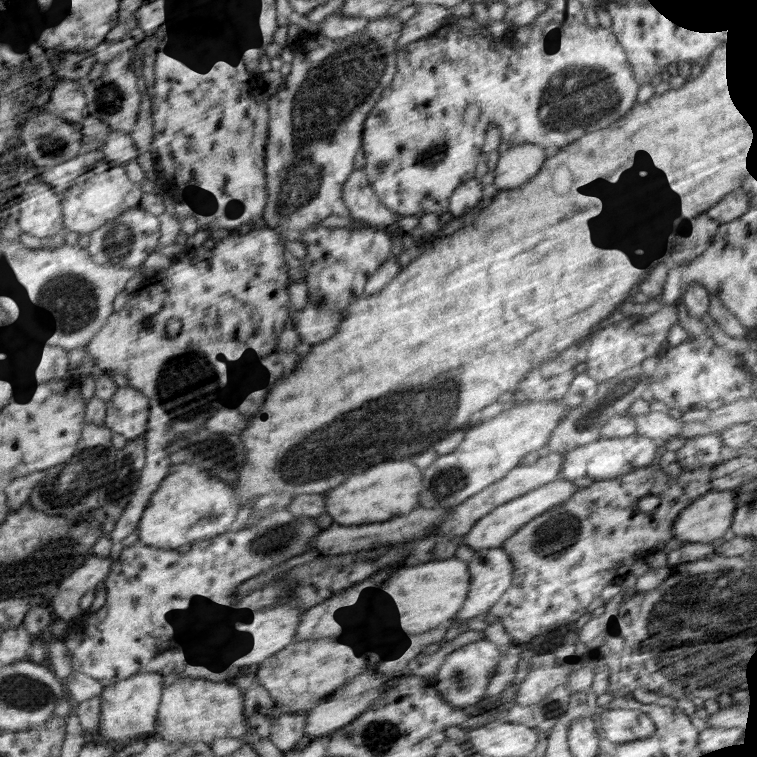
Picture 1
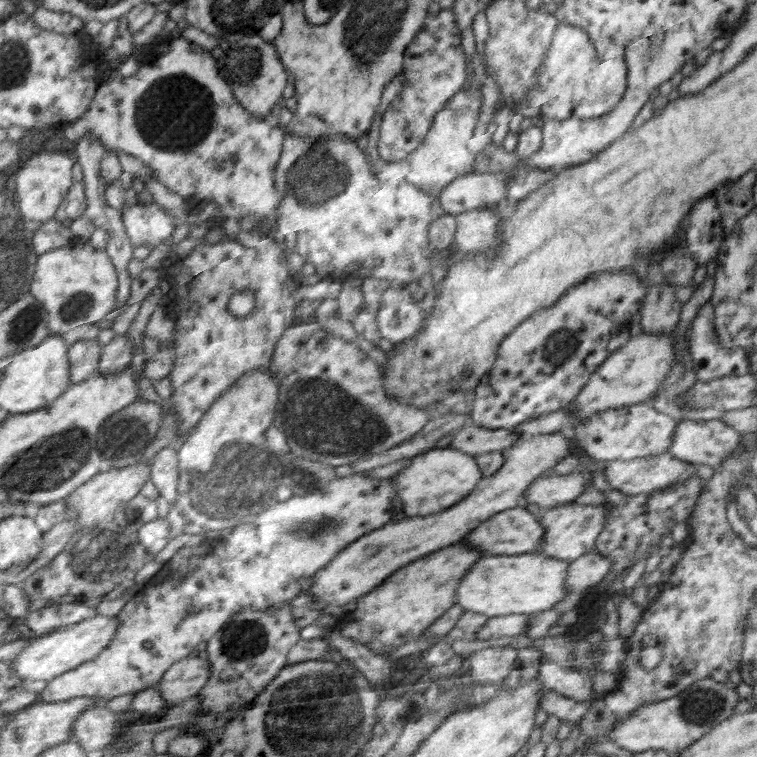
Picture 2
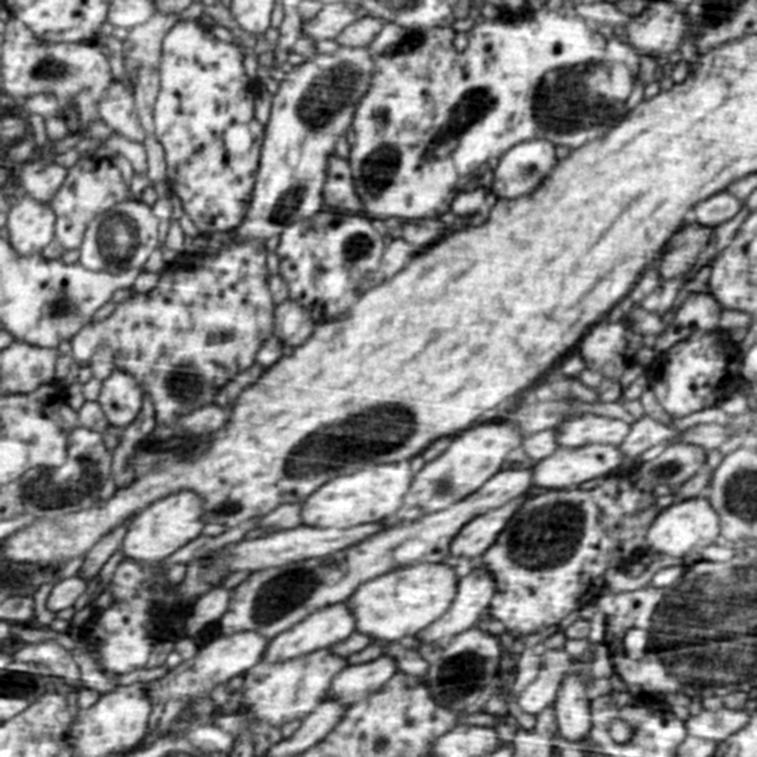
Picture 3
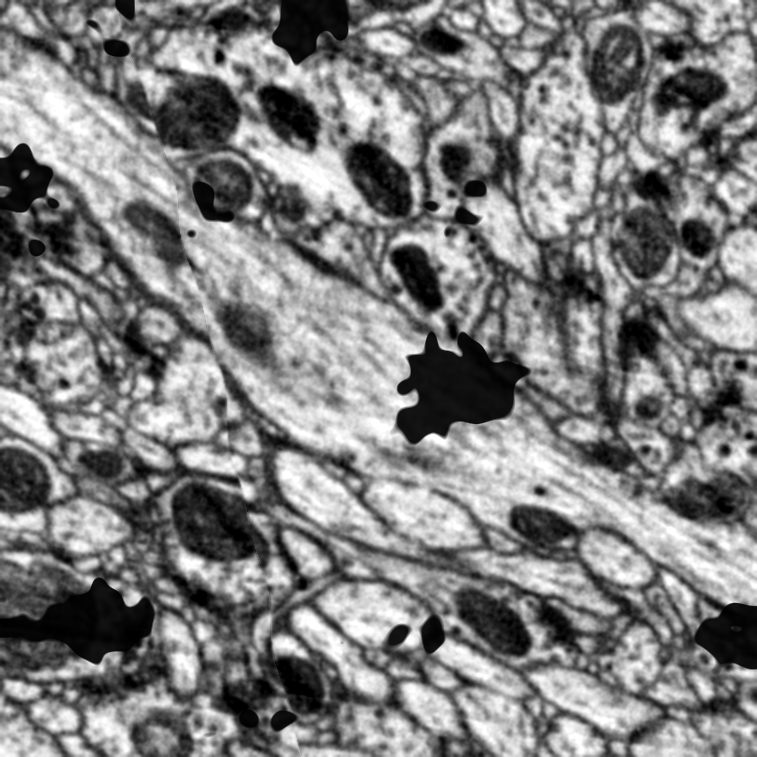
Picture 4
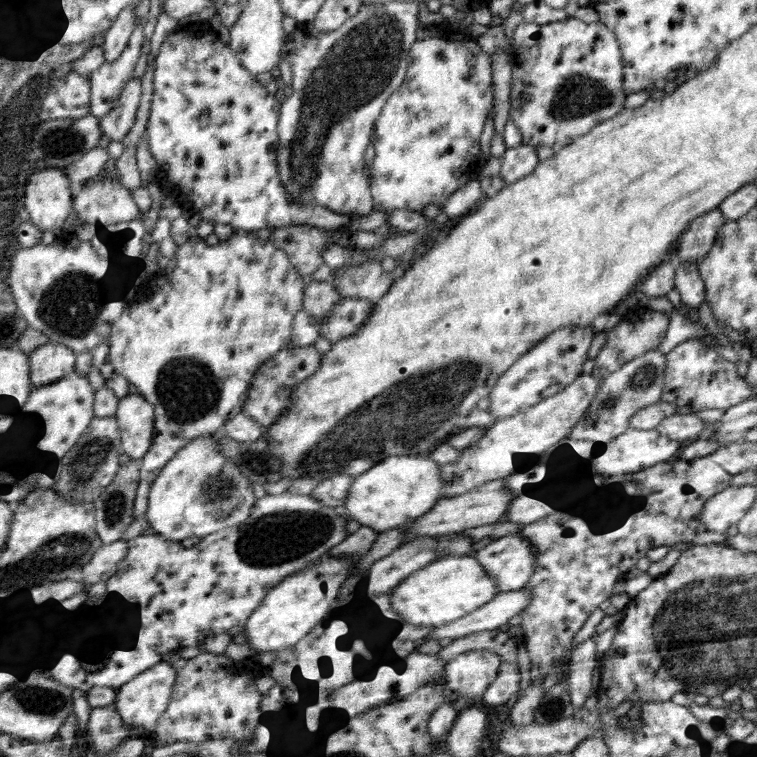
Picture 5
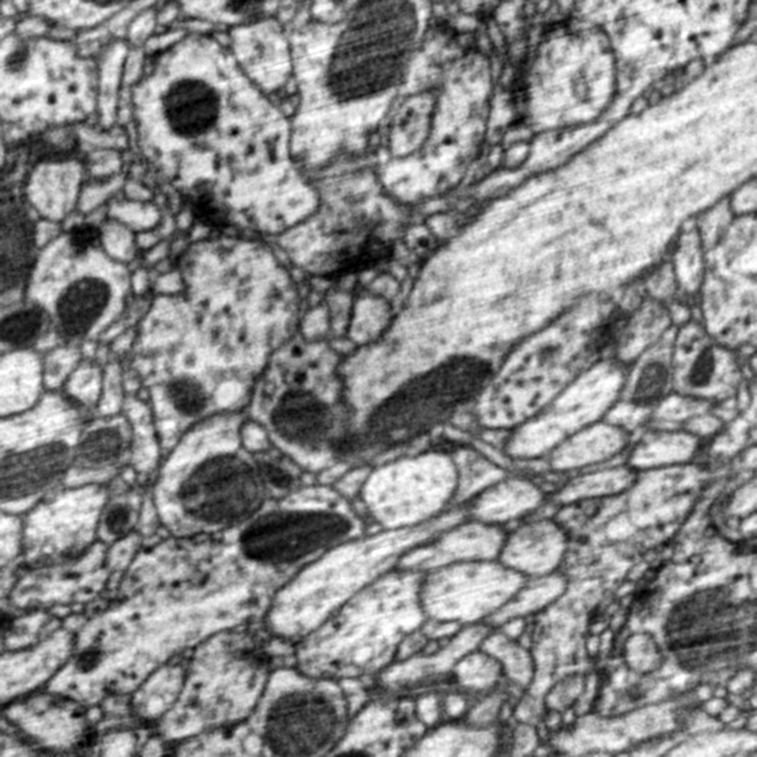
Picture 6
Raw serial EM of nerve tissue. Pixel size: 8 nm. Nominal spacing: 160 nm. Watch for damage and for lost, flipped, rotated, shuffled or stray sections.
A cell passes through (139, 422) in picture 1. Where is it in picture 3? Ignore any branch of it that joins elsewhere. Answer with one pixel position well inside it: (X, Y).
(120, 397)

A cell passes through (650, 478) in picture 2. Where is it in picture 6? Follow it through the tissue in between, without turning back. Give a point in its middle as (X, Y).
(614, 480)

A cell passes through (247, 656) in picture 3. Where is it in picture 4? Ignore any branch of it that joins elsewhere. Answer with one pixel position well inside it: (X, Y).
(619, 716)

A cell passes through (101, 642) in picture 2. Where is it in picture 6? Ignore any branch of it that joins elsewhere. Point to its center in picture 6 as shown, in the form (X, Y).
(10, 674)

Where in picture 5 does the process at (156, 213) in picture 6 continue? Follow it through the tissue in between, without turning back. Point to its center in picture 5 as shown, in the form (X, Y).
(103, 201)

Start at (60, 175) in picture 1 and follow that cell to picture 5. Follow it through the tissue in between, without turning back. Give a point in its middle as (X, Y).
(91, 164)

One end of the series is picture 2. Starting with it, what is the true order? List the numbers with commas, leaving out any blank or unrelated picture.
2, 6, 5, 1, 3, 4

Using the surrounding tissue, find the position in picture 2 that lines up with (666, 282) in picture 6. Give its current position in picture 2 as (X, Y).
(678, 276)

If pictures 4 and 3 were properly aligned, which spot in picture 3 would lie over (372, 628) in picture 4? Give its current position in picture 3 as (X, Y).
(387, 616)

